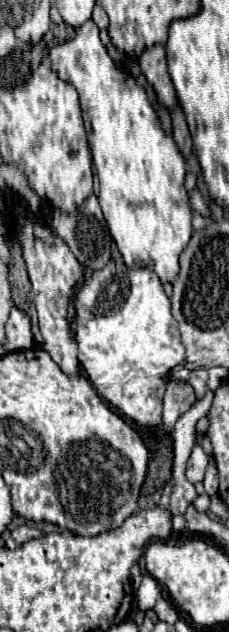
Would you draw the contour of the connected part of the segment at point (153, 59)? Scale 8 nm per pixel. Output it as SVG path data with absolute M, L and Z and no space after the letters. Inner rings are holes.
M155 44L155 46L147 48L147 50L143 50L143 54L139 56L139 66L141 66L143 74L147 76L149 84L155 88L155 92L159 96L159 102L165 104L171 110L173 104L177 102L177 98L175 98L173 82L171 82L169 72L167 72L165 46Z

